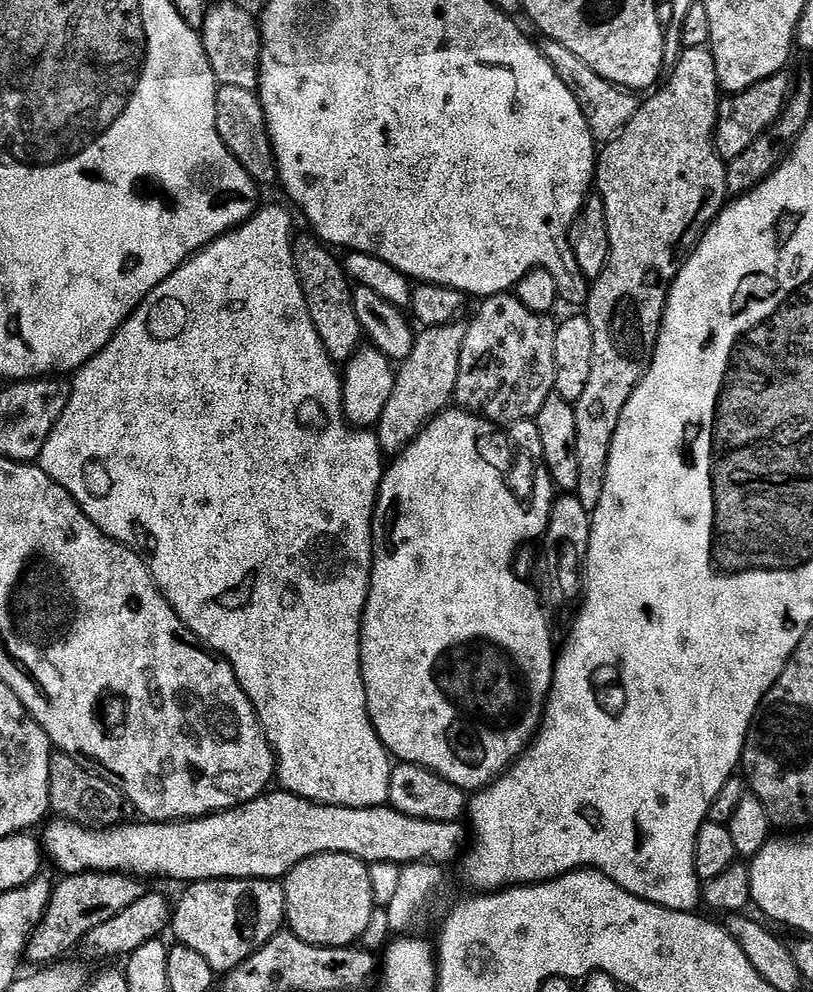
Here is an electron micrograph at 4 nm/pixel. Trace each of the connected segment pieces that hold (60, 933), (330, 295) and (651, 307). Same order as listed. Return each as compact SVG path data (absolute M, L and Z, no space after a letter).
M79 872L73 876L65 875L63 879L61 884L55 885L46 914L42 918L42 922L33 928L32 937L28 939L26 960L29 965L32 963L32 966L51 966L63 961L67 957L64 955L75 944L76 947L83 945L86 934L90 934L90 930L102 926L102 922L110 922L110 918L115 918L117 914L122 914L122 910L134 906L134 902L145 896L146 893L143 879L129 876L123 872Z
M312 234L301 240L299 237L295 241L294 251L296 272L304 287L314 330L318 330L318 338L322 338L322 346L332 363L337 366L347 365L352 356L360 351L365 334L358 322L358 313L354 310L353 285L345 272L345 265L340 260L336 261L337 253L331 247L325 246Z
M711 47L684 48L680 53L678 62L671 65L666 79L641 103L640 109L630 118L626 130L614 142L603 145L599 149L596 162L595 191L602 198L606 210L606 226L610 238L610 254L606 262L606 270L591 285L586 305L586 315L590 326L594 326L594 362L590 362L590 379L586 381L586 390L582 390L582 398L576 400L576 417L578 418L578 486L575 495L591 512L596 509L598 502L602 502L602 486L606 486L606 470L610 458L610 446L614 442L614 430L618 430L618 422L622 418L622 410L626 410L626 402L630 402L630 394L644 380L648 367L652 365L652 356L656 352L656 343L660 337L660 323L664 320L664 311L668 305L668 292L672 283L680 273L682 257L691 252L704 236L704 232L716 220L716 215L724 209L730 193L726 174L728 166L724 159L716 152L716 120L720 117L720 101L722 93L718 82L718 70L714 66Z

